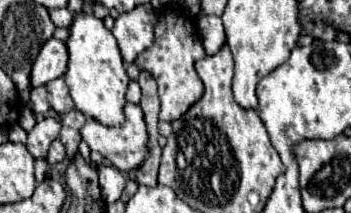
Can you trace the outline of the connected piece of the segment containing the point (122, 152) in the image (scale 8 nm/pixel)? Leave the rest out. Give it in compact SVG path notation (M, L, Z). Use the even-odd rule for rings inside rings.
M139 104L125 106L125 124L119 128L109 128L109 126L103 126L97 120L89 118L85 122L85 126L81 128L81 136L89 144L91 150L99 152L121 172L131 172L131 170L139 168L139 164L143 164L143 160L147 160L147 124L145 124L143 110L139 108Z

